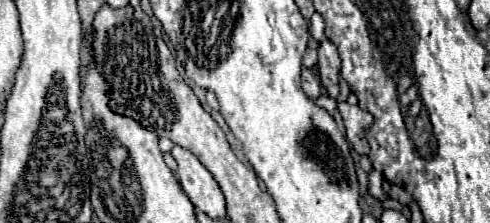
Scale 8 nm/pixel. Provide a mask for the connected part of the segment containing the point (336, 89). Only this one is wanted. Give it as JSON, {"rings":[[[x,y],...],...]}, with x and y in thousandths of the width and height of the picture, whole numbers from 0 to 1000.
{"rings":[[[667,170],[651,206],[651,287],[647,296],[651,296],[655,377],[667,404],[667,422],[676,439],[684,439],[688,457],[704,457],[708,430],[716,422],[716,404],[704,368],[696,368],[692,233],[688,233],[688,206]]]}

